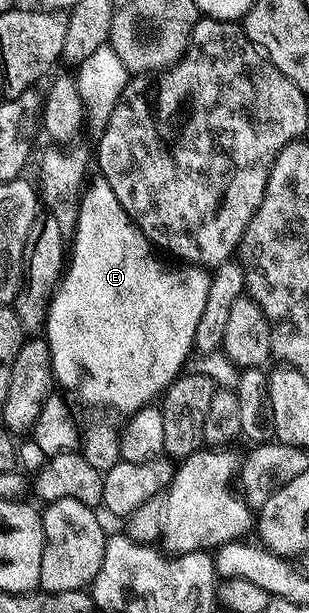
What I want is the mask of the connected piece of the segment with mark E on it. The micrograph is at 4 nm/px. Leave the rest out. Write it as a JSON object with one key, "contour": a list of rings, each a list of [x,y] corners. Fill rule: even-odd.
{"contour":[[[100,174],[94,175],[82,191],[67,263],[60,282],[53,289],[43,329],[43,339],[49,347],[49,367],[53,369],[58,389],[77,392],[78,398],[89,404],[136,414],[161,396],[157,388],[153,388],[153,392],[145,388],[145,368],[157,368],[157,364],[161,364],[161,384],[169,384],[182,375],[186,360],[195,348],[195,328],[203,315],[211,276],[196,266],[172,268],[160,258],[119,204],[111,184]],[[137,336],[145,336],[145,364],[137,364]]]}

